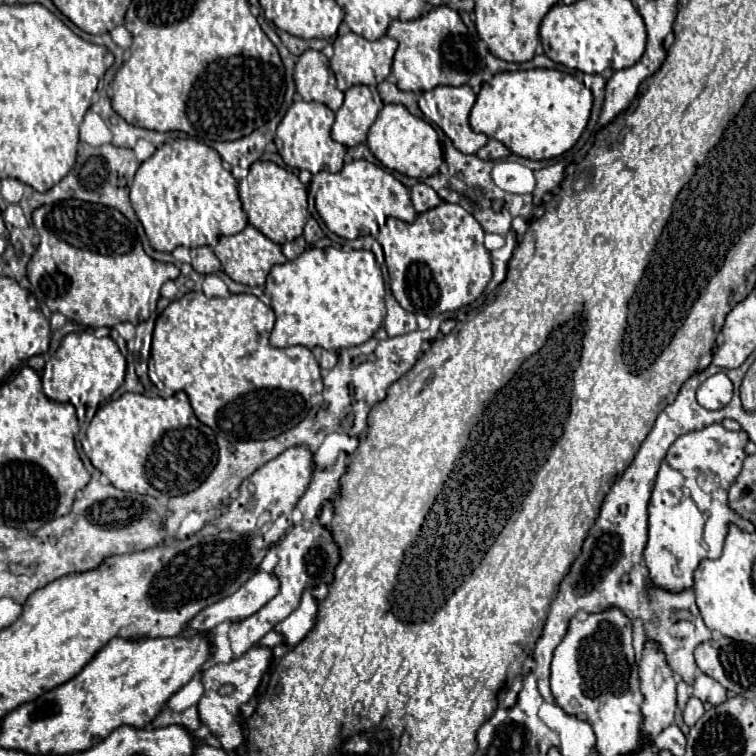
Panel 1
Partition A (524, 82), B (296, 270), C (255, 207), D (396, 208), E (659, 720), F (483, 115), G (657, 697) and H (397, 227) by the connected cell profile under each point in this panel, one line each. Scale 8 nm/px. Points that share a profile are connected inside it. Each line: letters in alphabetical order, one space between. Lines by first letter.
A F
B
C
D
E G
H

